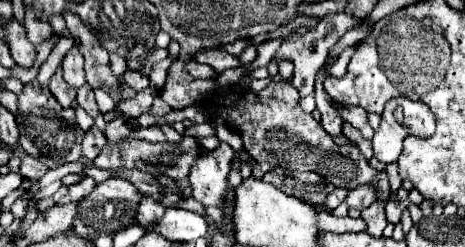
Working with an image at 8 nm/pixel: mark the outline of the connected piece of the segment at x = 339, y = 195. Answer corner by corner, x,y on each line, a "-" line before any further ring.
334,188
332,192
330,192
330,196
326,196
326,202
324,202
324,208
330,212
330,210
334,210
342,200
344,200
344,196
346,196
346,190
342,190
342,188

